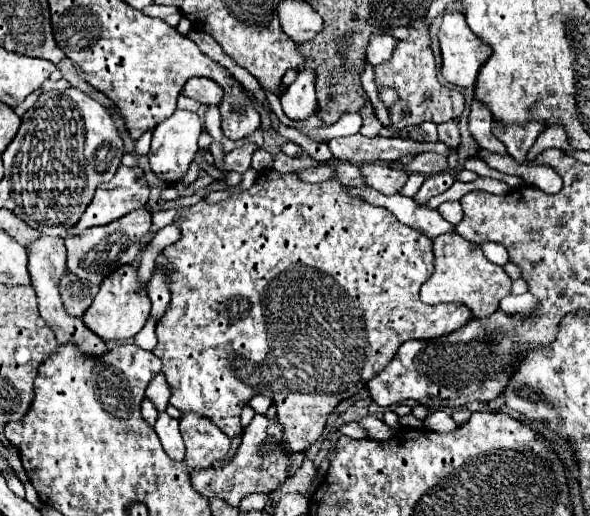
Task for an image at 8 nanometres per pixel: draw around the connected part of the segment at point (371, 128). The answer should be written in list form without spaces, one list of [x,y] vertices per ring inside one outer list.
[[[366,105],[366,107],[362,109],[360,115],[364,117],[364,125],[362,125],[360,133],[366,135],[366,137],[376,137],[376,135],[380,133],[380,129],[382,129],[382,123],[374,117],[374,113],[372,113],[372,105]]]

